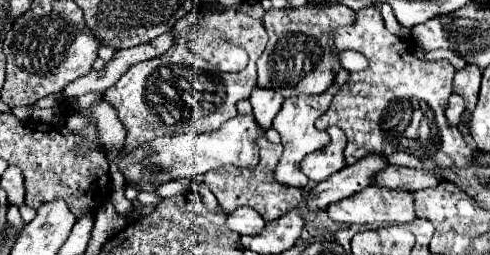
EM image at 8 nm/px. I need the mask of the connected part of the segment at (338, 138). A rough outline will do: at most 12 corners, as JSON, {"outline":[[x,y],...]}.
{"outline":[[327,127],[329,145],[299,165],[311,181],[323,181],[345,167],[345,135]]}

